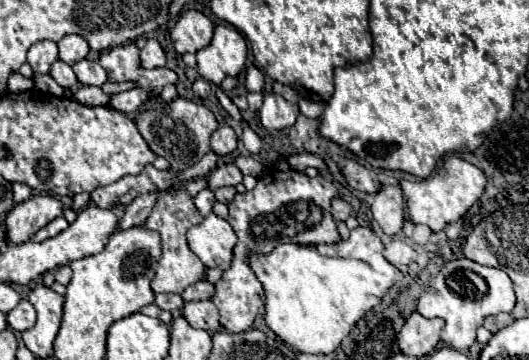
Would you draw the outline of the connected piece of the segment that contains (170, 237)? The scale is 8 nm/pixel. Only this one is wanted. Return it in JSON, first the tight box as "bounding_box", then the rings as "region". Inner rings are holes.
{"bounding_box":[144,186,206,292],"region":[[[178,186],[174,192],[164,192],[164,194],[158,196],[158,200],[154,204],[154,212],[152,212],[152,216],[148,216],[148,220],[144,224],[146,230],[156,230],[162,238],[162,256],[158,260],[156,276],[152,280],[152,290],[154,292],[184,292],[184,288],[188,288],[190,284],[204,278],[204,268],[206,266],[188,248],[188,240],[186,240],[188,228],[200,224],[202,220],[204,218],[196,210],[192,196],[182,186]]]}

